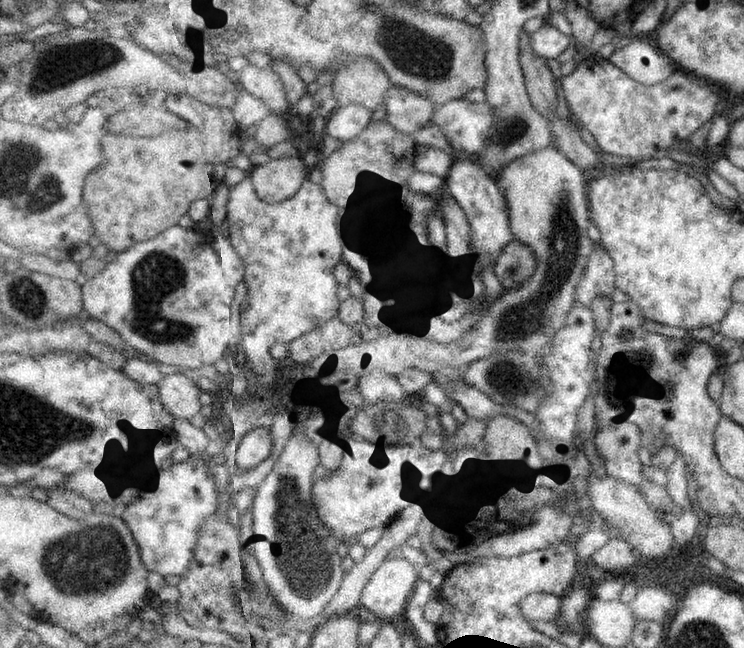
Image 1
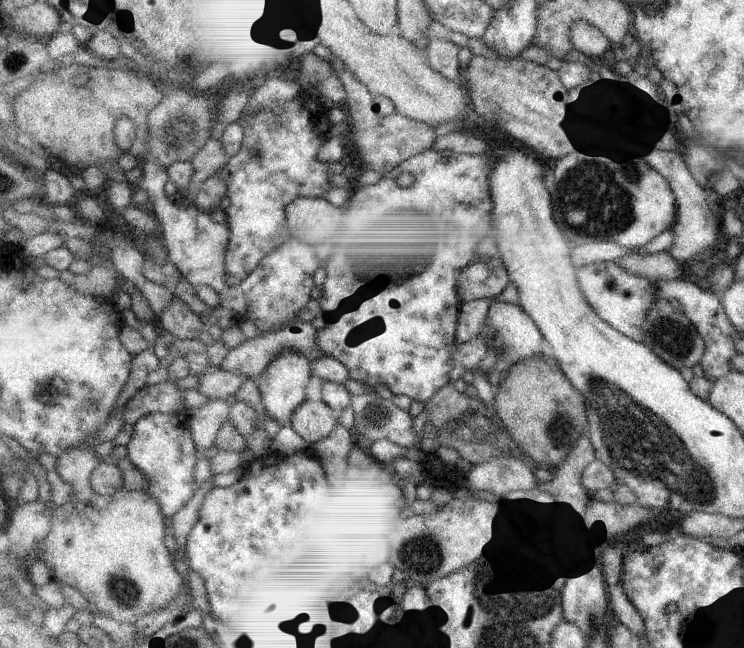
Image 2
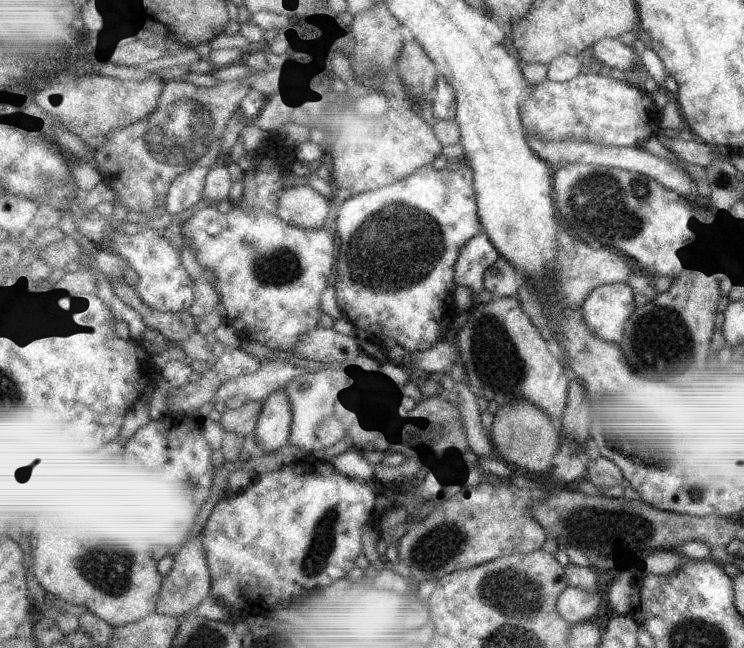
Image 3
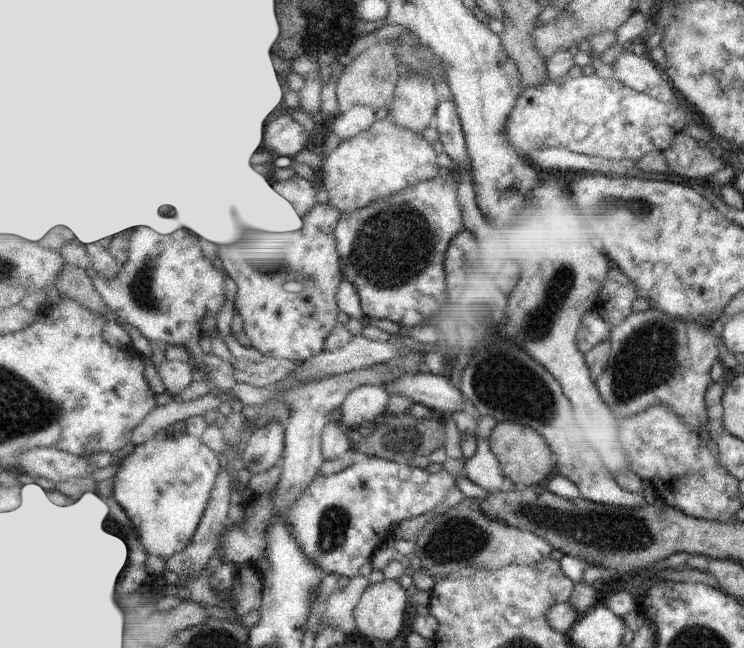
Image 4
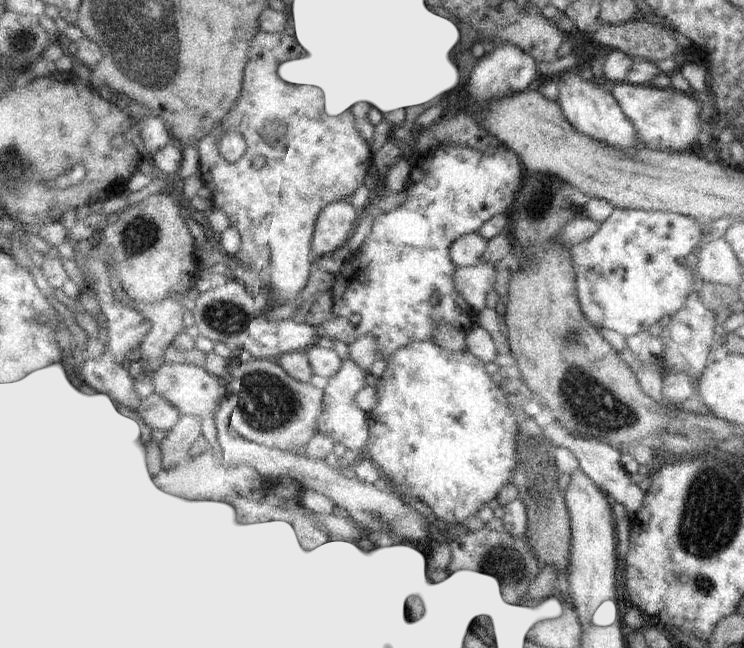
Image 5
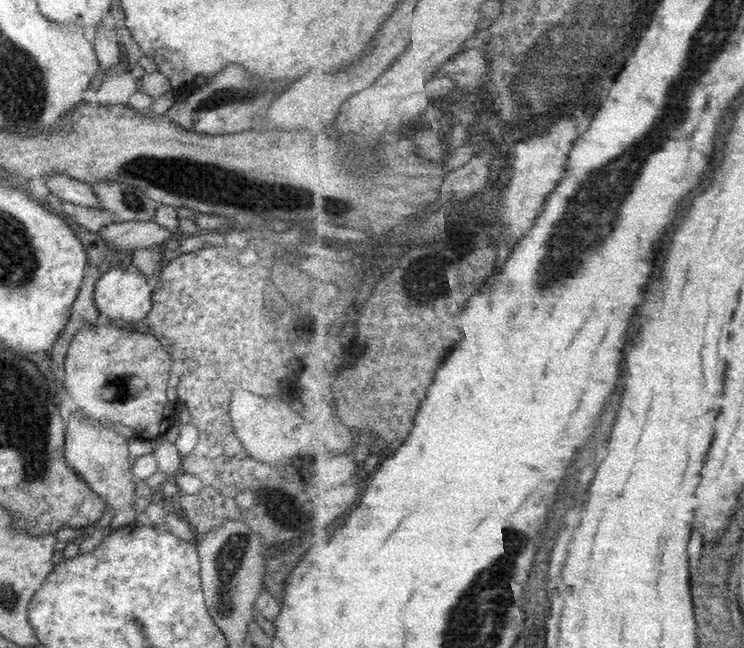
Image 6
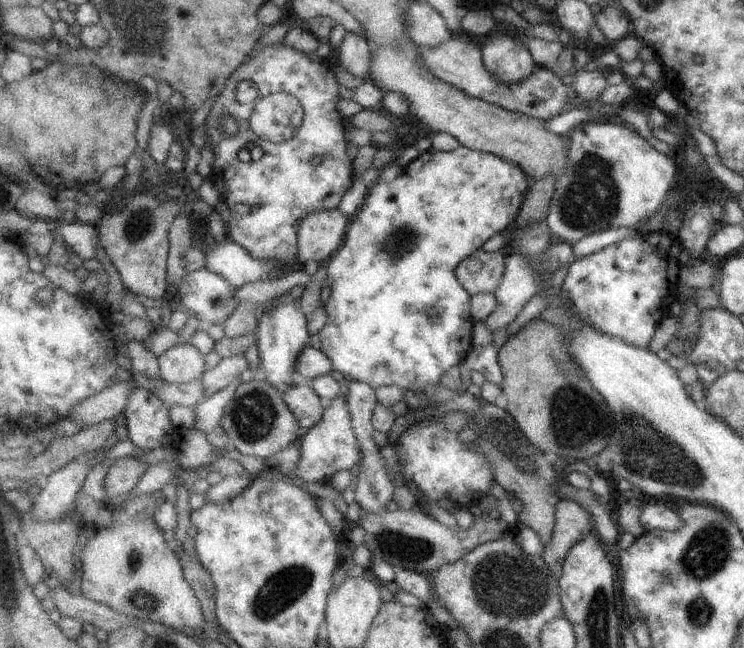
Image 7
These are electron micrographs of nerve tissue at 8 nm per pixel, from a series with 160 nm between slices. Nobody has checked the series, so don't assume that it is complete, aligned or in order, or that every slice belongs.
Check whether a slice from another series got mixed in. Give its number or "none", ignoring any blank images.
6

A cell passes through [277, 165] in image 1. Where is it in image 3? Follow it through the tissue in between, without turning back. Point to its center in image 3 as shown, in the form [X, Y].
[304, 207]

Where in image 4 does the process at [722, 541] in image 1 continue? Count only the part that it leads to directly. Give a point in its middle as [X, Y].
[733, 577]

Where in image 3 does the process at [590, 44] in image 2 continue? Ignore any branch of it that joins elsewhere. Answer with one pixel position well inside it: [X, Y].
[611, 52]

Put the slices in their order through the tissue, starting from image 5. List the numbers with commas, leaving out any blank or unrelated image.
5, 7, 2, 3, 4, 1

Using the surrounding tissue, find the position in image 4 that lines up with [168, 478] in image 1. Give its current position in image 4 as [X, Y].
[166, 463]

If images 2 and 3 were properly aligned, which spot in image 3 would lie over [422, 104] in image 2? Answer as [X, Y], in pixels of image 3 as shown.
[422, 104]

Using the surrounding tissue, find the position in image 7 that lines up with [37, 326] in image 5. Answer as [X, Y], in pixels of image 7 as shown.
[39, 310]

